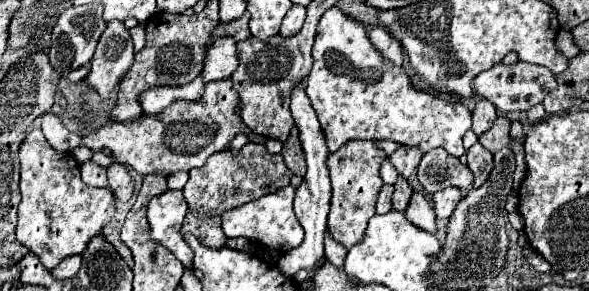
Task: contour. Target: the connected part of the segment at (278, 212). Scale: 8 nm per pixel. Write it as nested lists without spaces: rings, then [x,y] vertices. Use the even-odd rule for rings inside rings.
[[[287,185],[257,201],[251,201],[237,209],[225,211],[223,213],[223,231],[229,237],[245,237],[256,245],[258,243],[279,253],[297,247],[303,239],[303,227],[299,225],[299,219],[293,213],[293,195],[295,195],[295,189],[291,185]]]

